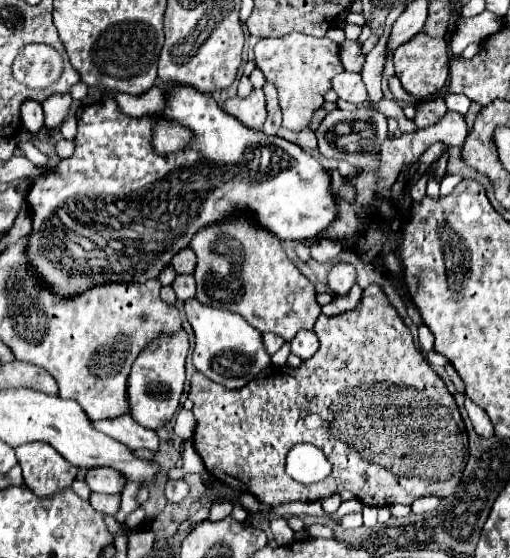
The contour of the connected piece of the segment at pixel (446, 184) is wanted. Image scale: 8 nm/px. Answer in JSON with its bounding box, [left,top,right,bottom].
[441,174,463,196]

